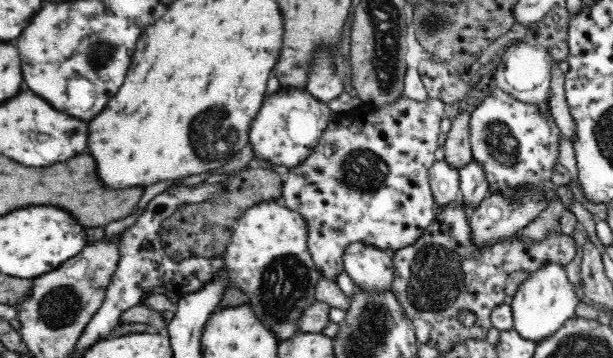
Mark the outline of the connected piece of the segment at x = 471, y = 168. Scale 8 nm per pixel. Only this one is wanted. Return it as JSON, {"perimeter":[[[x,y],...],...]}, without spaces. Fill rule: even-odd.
{"perimeter":[[[473,159],[468,165],[459,169],[459,178],[461,202],[470,215],[482,203],[482,199],[490,193],[488,180],[482,166]]]}

